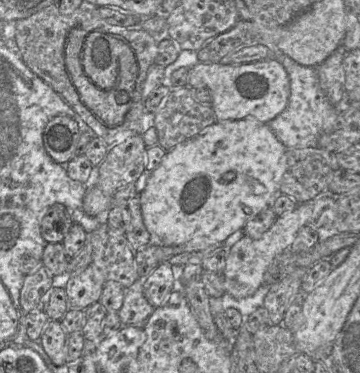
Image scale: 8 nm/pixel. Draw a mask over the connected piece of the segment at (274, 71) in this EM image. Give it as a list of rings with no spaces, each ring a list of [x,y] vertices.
[[[275,57],[241,65],[198,62],[190,68],[187,86],[210,90],[216,122],[252,116],[267,124],[286,108],[290,95],[289,76]]]

